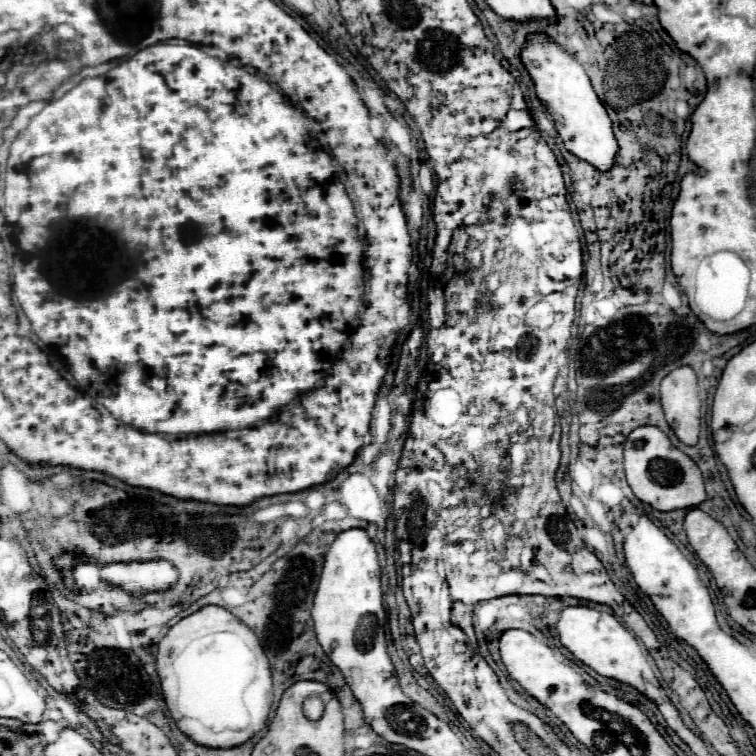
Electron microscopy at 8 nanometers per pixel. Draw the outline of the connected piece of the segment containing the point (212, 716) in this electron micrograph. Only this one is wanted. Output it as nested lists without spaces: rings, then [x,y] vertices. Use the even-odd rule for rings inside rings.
[[[210,604],[176,622],[158,644],[156,666],[166,706],[178,728],[196,744],[208,748],[234,748],[244,744],[248,738],[252,738],[266,726],[268,712],[272,706],[272,674],[260,640],[246,624],[232,620],[236,620],[232,612],[222,606]],[[194,670],[204,670],[210,676],[204,676],[200,680],[202,684],[194,684]]]

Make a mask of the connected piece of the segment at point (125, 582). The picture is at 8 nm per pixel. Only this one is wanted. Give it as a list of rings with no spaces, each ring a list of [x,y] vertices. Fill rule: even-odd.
[[[166,560],[110,564],[100,568],[100,578],[132,594],[142,594],[170,588],[178,580],[178,570]]]

